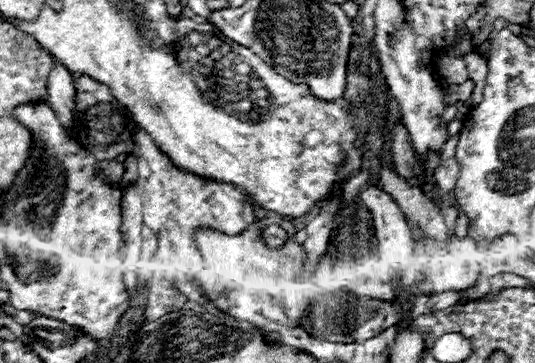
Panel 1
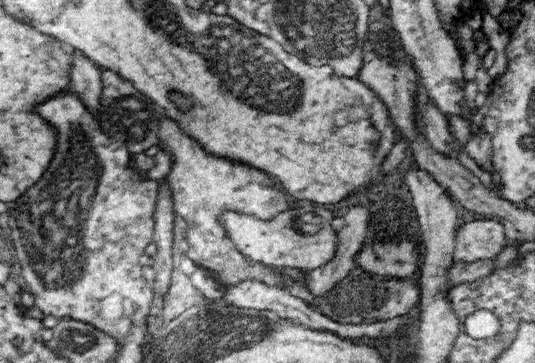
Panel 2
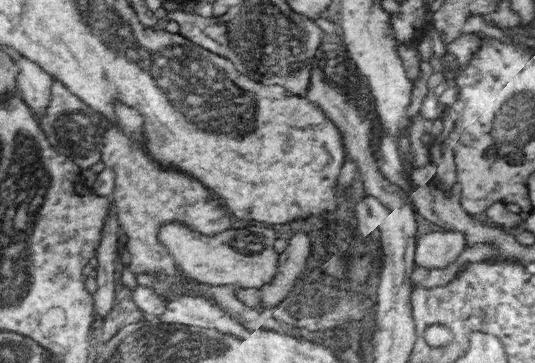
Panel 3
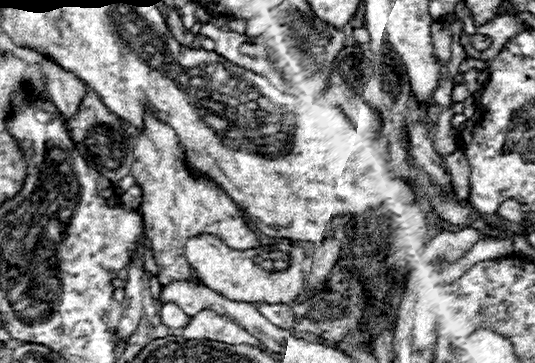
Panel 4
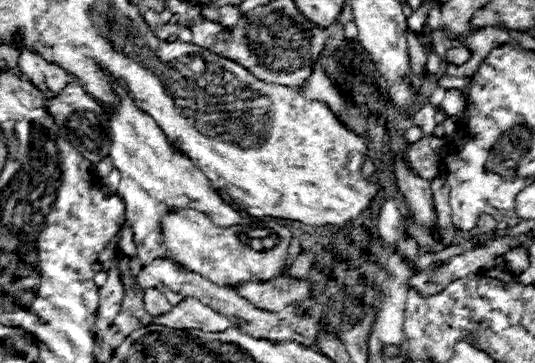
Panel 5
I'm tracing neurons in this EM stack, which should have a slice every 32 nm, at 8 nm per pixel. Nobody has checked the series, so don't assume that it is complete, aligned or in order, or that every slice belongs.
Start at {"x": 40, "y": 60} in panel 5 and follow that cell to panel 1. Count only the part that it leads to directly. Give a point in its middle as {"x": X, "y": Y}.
{"x": 61, "y": 91}

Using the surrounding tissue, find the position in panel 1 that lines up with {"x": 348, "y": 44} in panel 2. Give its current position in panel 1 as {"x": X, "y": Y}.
{"x": 329, "y": 61}

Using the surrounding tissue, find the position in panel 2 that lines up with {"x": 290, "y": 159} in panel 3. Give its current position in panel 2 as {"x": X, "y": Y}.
{"x": 342, "y": 138}

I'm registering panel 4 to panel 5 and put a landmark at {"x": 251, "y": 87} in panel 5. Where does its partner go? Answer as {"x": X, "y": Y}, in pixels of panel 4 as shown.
{"x": 277, "y": 99}

